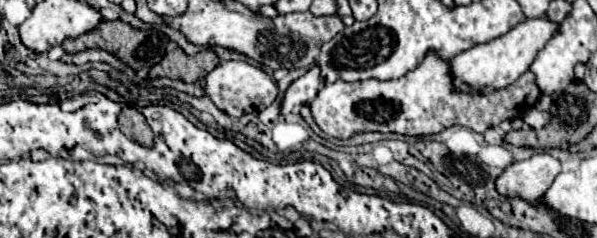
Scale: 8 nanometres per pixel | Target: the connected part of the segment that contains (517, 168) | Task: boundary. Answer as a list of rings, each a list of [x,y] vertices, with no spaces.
[[[534,153],[526,161],[510,163],[496,179],[496,191],[506,197],[536,201],[560,173],[560,161],[548,153]]]

